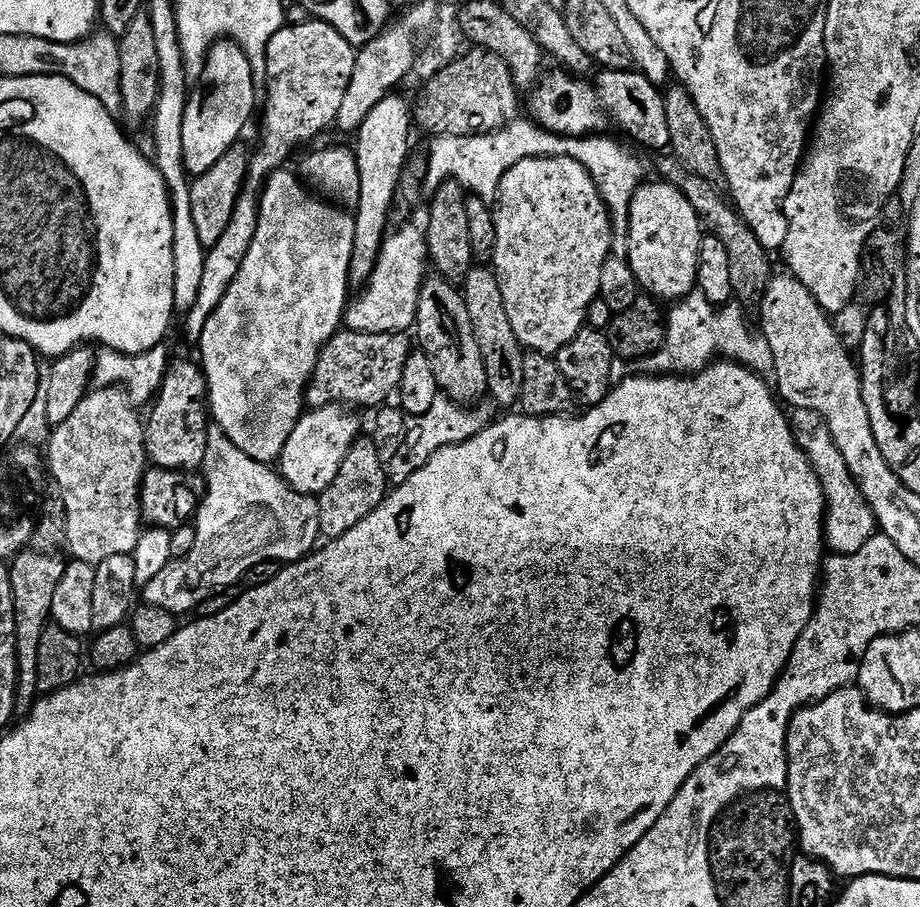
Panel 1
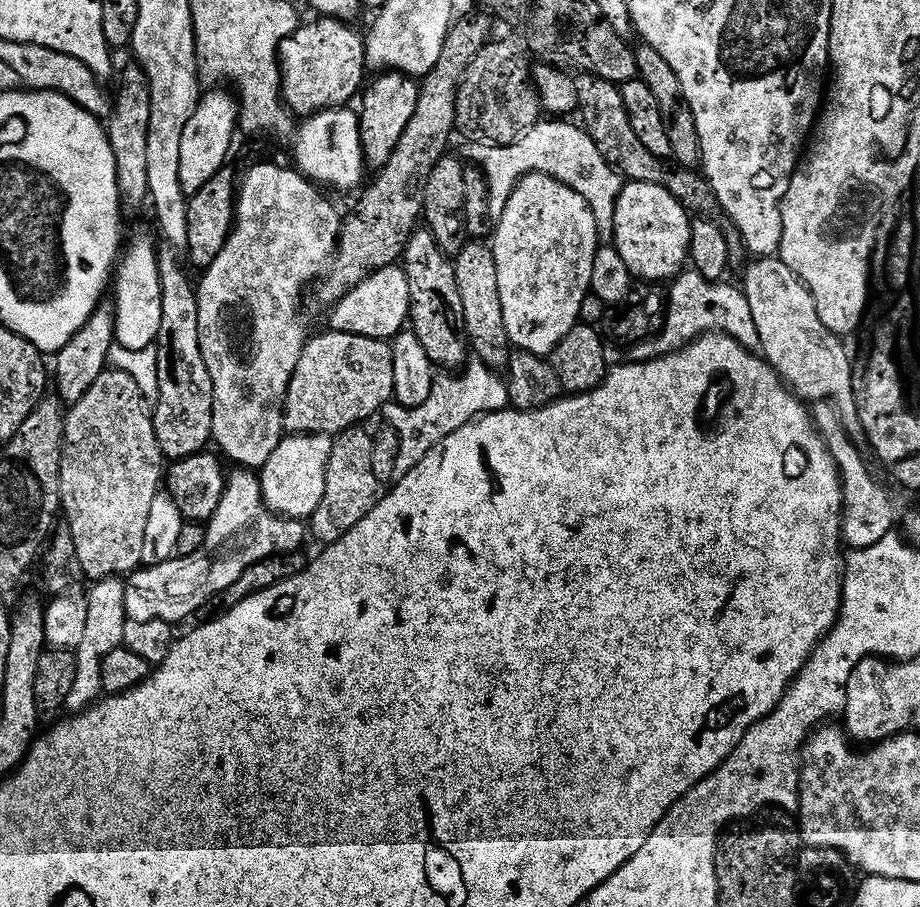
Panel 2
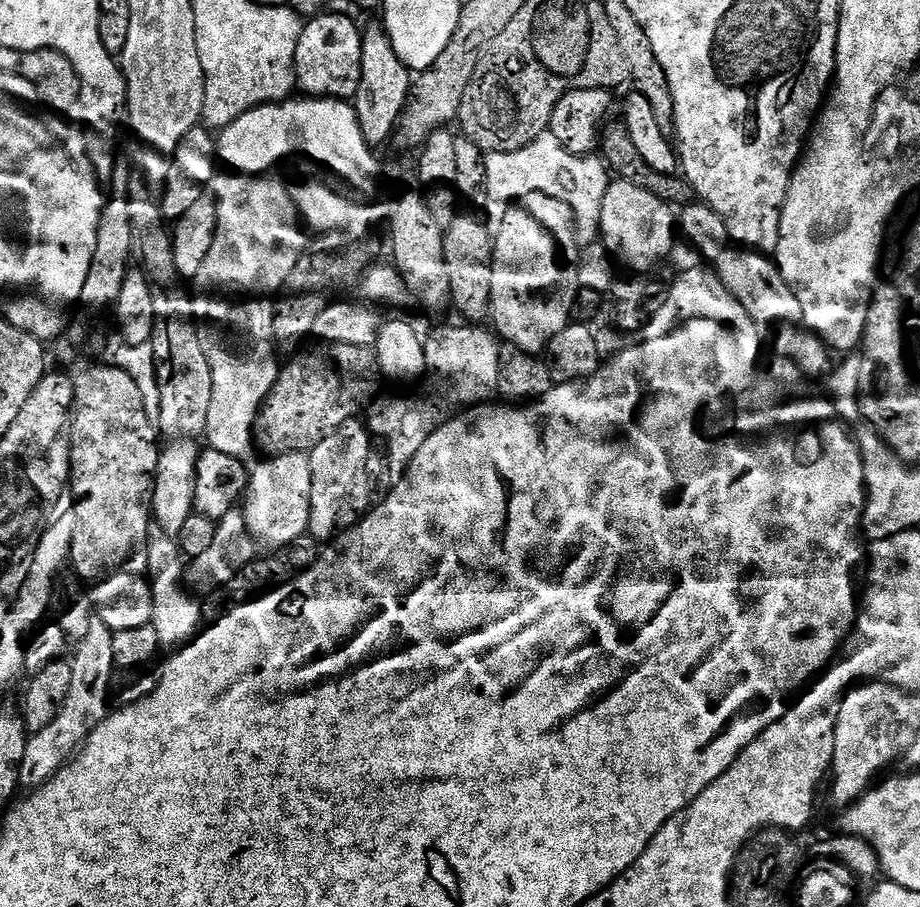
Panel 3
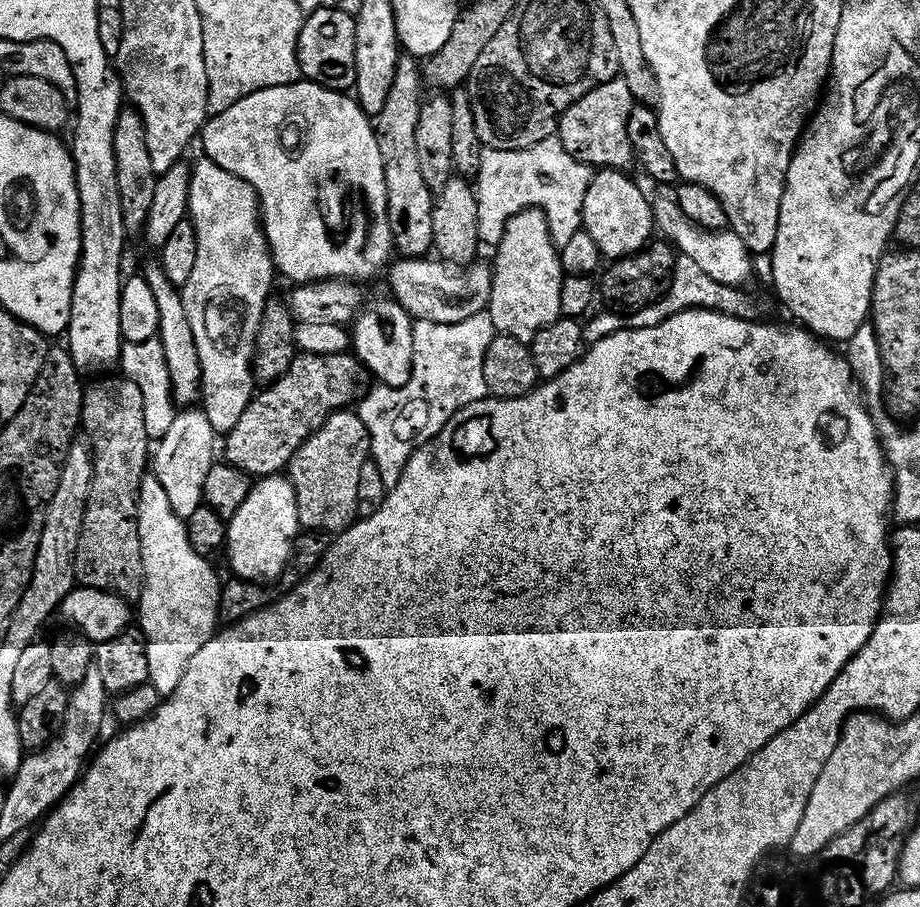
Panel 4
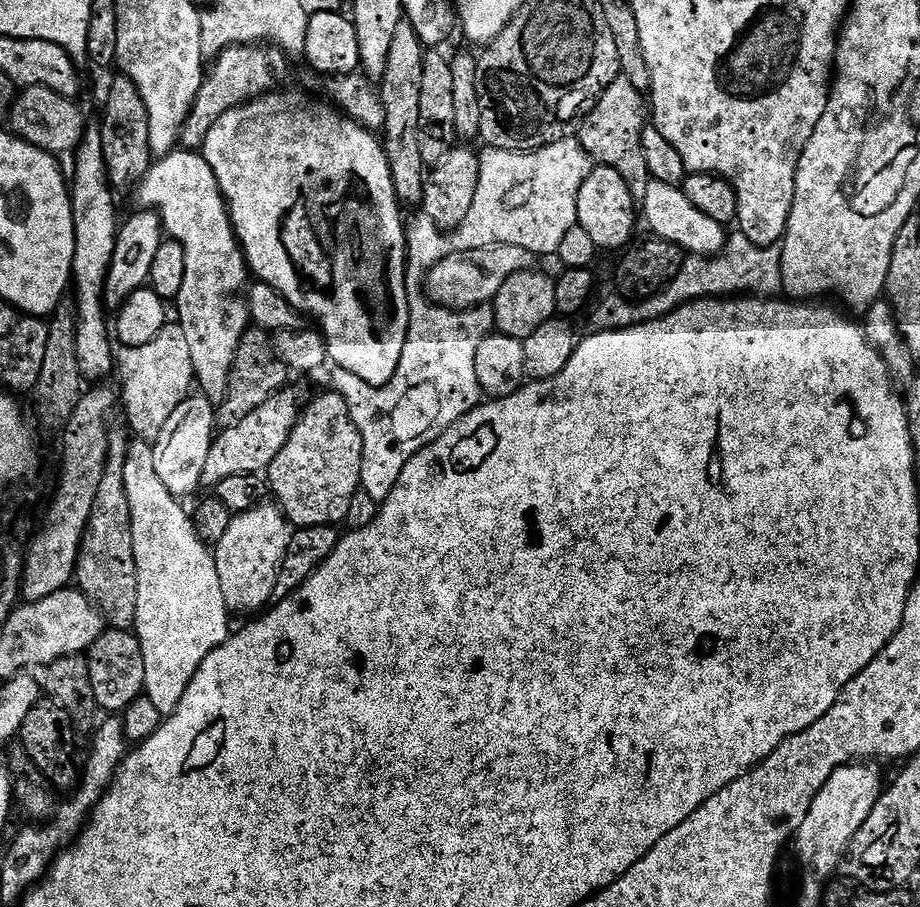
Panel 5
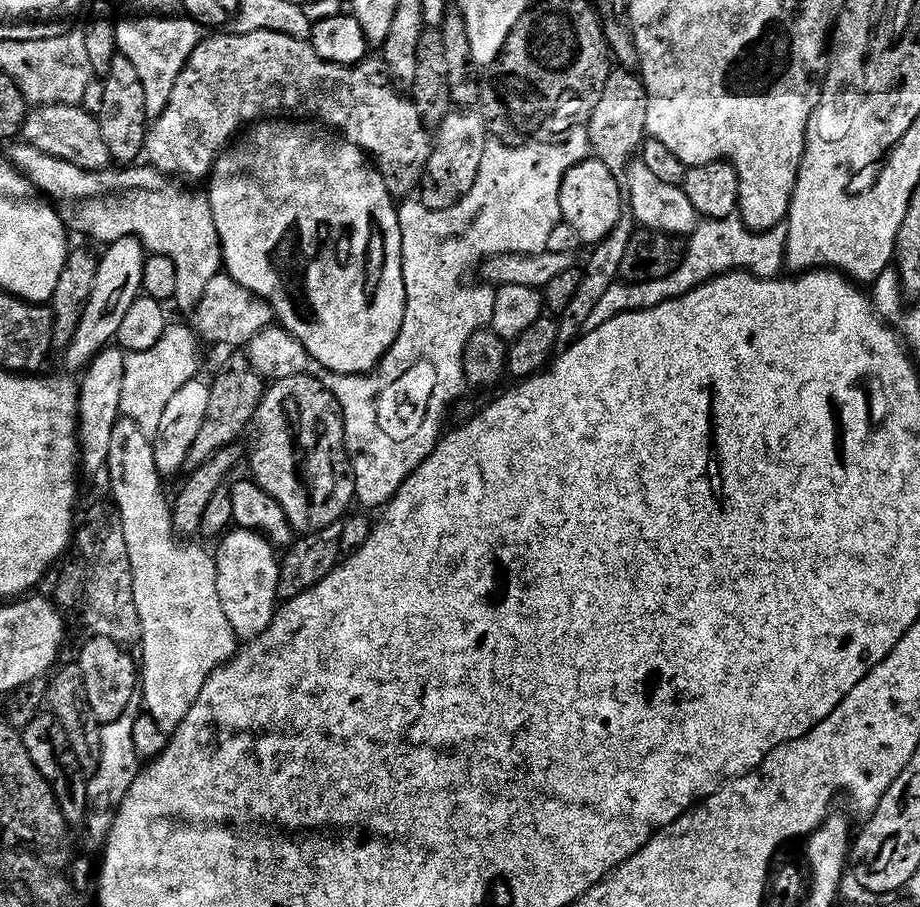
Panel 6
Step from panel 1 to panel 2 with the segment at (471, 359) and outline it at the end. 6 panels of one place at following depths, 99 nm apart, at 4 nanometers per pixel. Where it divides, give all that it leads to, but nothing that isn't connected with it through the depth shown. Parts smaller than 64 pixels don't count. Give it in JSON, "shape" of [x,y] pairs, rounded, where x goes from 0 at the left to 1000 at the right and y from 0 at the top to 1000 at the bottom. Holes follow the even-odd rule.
{"shape":[[[452,254],[439,271],[437,294],[446,311],[446,364],[459,377],[459,386],[478,408],[500,408],[510,400],[511,380],[504,368],[502,329],[498,325],[496,292],[464,254]]]}

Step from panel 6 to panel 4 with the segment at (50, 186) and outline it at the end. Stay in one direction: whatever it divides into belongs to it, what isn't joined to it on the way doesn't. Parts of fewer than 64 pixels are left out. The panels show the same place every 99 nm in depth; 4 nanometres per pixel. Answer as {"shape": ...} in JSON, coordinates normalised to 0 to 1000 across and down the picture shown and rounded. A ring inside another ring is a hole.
{"shape":[[[217,174],[212,182],[208,182],[209,204],[207,205],[207,214],[204,215],[204,238],[207,246],[211,249],[211,254],[215,258],[215,290],[211,292],[211,302],[207,305],[207,311],[202,311],[202,315],[198,320],[200,327],[200,336],[202,337],[202,346],[207,351],[207,364],[211,364],[211,377],[215,381],[215,395],[220,399],[220,452],[224,456],[224,461],[228,465],[228,470],[236,479],[247,479],[254,474],[254,470],[259,470],[259,461],[263,461],[263,456],[267,456],[270,444],[274,442],[276,436],[276,398],[278,395],[278,374],[280,373],[280,364],[283,356],[287,350],[287,340],[293,334],[291,326],[296,322],[296,308],[301,308],[302,301],[300,291],[296,287],[296,277],[291,275],[291,266],[287,264],[287,248],[283,236],[283,218],[278,214],[278,209],[273,207],[266,198],[259,196],[254,192],[250,192],[250,187],[241,187],[241,183],[237,183],[232,176]]]}

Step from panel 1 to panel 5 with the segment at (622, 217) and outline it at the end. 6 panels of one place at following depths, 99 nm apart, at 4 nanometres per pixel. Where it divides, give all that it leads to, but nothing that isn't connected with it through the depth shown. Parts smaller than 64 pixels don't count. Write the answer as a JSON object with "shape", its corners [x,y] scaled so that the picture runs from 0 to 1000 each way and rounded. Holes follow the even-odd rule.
{"shape":[[[614,152],[579,168],[560,168],[533,162],[527,162],[525,166],[521,169],[518,225],[511,227],[511,236],[507,236],[507,245],[502,249],[483,255],[475,247],[471,247],[466,238],[460,236],[453,237],[453,243],[442,248],[441,304],[445,310],[460,310],[466,298],[489,280],[520,276],[520,271],[537,271],[538,269],[567,271],[577,273],[585,284],[591,284],[591,282],[600,284],[604,282],[607,271],[611,271],[611,261],[614,260],[615,254],[627,250],[628,214],[633,209],[633,198],[641,196],[646,184],[646,178],[641,174],[641,170],[637,170],[629,153]],[[526,224],[535,225],[539,239],[535,239],[534,232]]]}

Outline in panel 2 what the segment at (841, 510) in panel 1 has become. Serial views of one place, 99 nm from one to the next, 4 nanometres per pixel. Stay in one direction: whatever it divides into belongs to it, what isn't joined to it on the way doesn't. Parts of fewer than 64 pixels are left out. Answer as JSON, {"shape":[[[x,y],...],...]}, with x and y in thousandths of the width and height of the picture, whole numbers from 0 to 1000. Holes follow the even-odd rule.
{"shape":[[[887,443],[882,447],[880,462],[887,469],[887,473],[891,476],[891,481],[896,484],[897,492],[902,496],[902,501],[909,510],[909,517],[913,520],[913,530],[915,531],[915,540],[917,541],[917,570],[915,571],[915,595],[923,605],[945,604],[950,602],[950,598],[959,598],[959,593],[971,590],[973,580],[976,578],[976,569],[974,573],[974,556],[970,552],[970,547],[952,530],[950,521],[943,517],[943,512],[939,508],[939,503],[935,499],[932,486],[920,474],[920,470],[915,465],[915,461],[911,456],[908,445],[903,443]]]}

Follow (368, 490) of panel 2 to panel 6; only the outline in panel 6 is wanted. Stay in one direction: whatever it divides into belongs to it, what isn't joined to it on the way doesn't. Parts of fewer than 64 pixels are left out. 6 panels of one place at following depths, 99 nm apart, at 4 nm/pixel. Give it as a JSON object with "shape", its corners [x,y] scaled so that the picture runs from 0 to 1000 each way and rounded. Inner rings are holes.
{"shape":[[[339,412],[307,417],[288,431],[278,453],[276,476],[278,491],[274,494],[273,528],[278,530],[293,549],[307,558],[314,579],[323,588],[348,587],[360,578],[371,577],[379,568],[378,559],[387,551],[387,525],[383,520],[383,505],[378,502],[378,486],[374,483],[374,453],[365,437]]]}

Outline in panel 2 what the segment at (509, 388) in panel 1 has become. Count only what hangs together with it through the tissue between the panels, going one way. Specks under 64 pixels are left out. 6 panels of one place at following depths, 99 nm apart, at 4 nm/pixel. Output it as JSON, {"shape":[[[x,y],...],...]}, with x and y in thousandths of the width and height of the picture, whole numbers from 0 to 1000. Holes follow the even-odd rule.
{"shape":[[[509,267],[493,283],[498,325],[502,329],[504,368],[521,400],[543,412],[551,407],[559,387],[559,380],[550,368],[546,355],[546,335],[541,329],[541,293],[537,289],[534,272],[526,267]]]}

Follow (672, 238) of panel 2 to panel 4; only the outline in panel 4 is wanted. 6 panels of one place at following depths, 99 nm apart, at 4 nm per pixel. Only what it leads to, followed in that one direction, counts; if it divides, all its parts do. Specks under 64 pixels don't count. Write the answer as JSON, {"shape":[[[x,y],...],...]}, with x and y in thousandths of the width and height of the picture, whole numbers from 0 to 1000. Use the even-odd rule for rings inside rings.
{"shape":[[[649,189],[643,195],[643,204],[635,224],[634,255],[639,256],[646,267],[650,267],[653,283],[662,288],[690,282],[710,268],[714,255],[710,222],[704,222],[703,214],[677,189]]]}

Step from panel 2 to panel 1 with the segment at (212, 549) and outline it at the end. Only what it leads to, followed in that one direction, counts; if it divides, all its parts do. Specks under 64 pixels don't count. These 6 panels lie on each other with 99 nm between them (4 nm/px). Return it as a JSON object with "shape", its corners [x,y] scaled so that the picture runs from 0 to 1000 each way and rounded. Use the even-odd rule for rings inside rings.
{"shape":[[[234,467],[226,472],[220,524],[226,539],[213,563],[211,604],[197,617],[187,616],[180,628],[155,645],[157,666],[192,677],[209,675],[234,653],[264,641],[276,624],[290,617],[321,622],[339,612],[349,594],[347,550],[320,540],[297,513],[263,501]]]}

